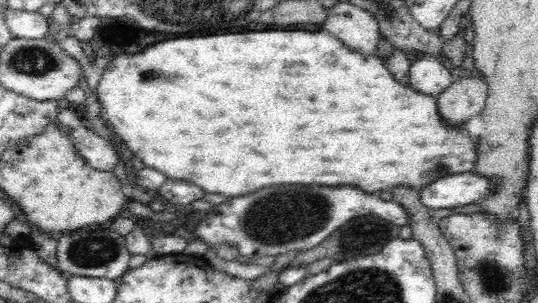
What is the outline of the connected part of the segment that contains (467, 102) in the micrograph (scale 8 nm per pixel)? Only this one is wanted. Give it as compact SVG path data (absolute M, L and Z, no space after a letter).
M474 73L451 82L439 95L439 113L451 125L465 125L471 117L481 113L487 97L485 80Z

